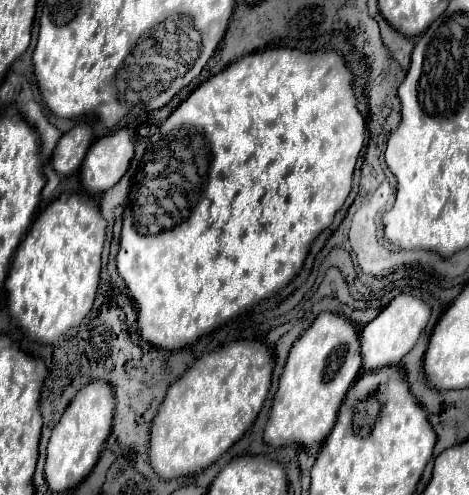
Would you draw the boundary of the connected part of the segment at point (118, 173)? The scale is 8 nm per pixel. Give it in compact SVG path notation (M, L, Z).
M127 129L97 139L81 165L83 187L97 195L111 189L127 171L133 159L133 141Z

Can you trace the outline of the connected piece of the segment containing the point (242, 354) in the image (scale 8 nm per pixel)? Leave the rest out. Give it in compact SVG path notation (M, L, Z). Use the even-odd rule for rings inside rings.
M233 341L205 353L167 391L149 433L149 463L161 479L195 475L213 465L259 415L271 385L273 357L261 341Z

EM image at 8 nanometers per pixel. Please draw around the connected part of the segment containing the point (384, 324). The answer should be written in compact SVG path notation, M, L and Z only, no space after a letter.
M397 295L367 327L361 331L361 357L365 371L377 371L381 367L399 365L401 359L415 347L421 331L425 329L431 315L431 307L413 297L413 295Z

